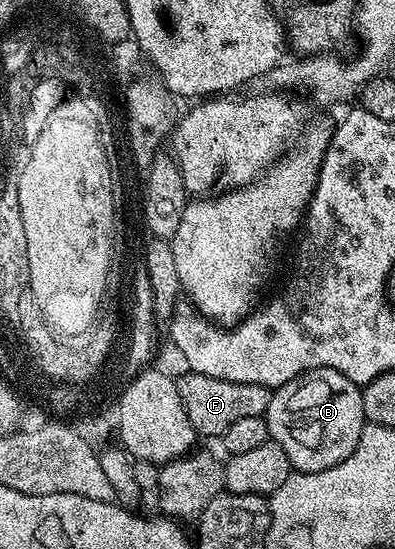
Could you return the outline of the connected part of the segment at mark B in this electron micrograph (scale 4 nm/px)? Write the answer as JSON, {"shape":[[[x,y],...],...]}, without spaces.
{"shape":[[[326,367],[303,373],[299,378],[276,388],[271,397],[271,405],[267,405],[263,418],[270,440],[278,443],[287,453],[290,468],[307,473],[319,473],[323,469],[331,469],[331,465],[339,465],[339,461],[346,459],[355,445],[359,445],[361,430],[366,425],[361,387],[343,377],[343,373]]]}

